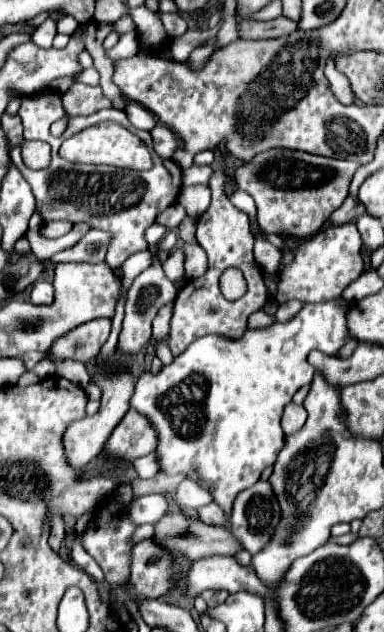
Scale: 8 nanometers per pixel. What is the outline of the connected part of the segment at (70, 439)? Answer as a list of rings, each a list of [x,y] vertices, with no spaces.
[[[95,372],[93,376],[93,382],[97,386],[101,386],[103,390],[103,398],[101,398],[101,408],[97,412],[97,416],[88,416],[79,420],[79,422],[73,422],[67,432],[65,432],[65,450],[67,450],[67,458],[71,462],[71,466],[75,468],[83,468],[85,464],[89,464],[97,454],[101,454],[107,438],[111,436],[111,430],[121,422],[123,414],[129,410],[129,400],[131,400],[131,394],[133,394],[133,388],[135,388],[135,380],[127,374],[127,372],[121,372],[117,376],[103,376],[101,372]]]

